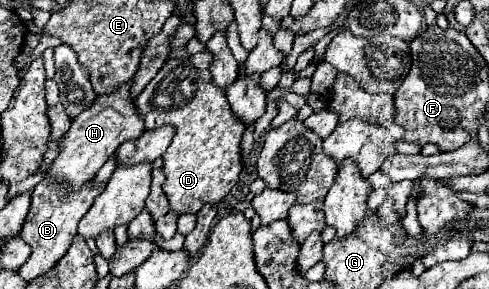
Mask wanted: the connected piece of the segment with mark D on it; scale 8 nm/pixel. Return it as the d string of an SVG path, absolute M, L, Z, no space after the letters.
M211 52L199 54L173 54L157 76L137 96L137 110L145 118L145 128L171 124L177 128L177 136L163 154L163 172L167 176L163 190L171 208L177 214L199 212L203 204L217 204L237 184L243 160L241 160L241 136L245 124L237 120L229 108L225 92L211 82L209 64Z

